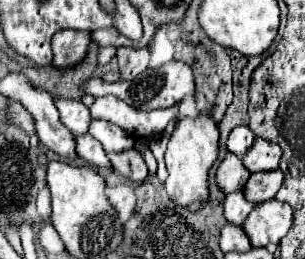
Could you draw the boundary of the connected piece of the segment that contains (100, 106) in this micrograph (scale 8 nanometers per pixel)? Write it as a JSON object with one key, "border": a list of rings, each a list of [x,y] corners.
{"border":[[[115,96],[97,98],[91,106],[91,118],[109,120],[129,132],[133,138],[153,138],[165,130],[165,126],[177,118],[179,106],[163,108],[163,110],[135,110],[127,106],[123,100]]]}

